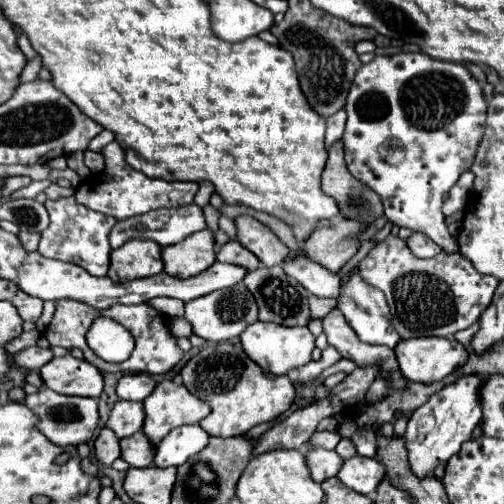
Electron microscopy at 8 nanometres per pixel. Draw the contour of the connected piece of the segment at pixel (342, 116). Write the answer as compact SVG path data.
M341 108L339 112L335 112L333 116L327 118L327 136L325 136L325 144L327 148L339 140L343 136L343 130L345 130L345 120L347 120L347 114L345 114L345 108Z

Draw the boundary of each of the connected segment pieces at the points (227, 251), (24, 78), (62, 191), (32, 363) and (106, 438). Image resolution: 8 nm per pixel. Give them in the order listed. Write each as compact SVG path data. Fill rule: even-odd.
M231 240L225 246L221 246L217 252L217 260L227 262L227 264L235 264L235 266L243 266L247 272L253 272L259 268L257 256L251 254L247 248L243 248L237 240Z
M35 56L33 60L29 60L29 62L27 62L27 66L25 66L25 70L21 72L21 82L29 82L29 80L35 80L41 68L43 68L41 56Z
M51 184L47 190L45 190L45 196L49 200L59 200L59 198L65 198L65 196L73 196L73 188L61 188L57 184Z
M31 346L21 350L15 356L15 362L23 368L23 370L39 370L43 364L47 364L53 358L53 352L49 348L39 348L39 346Z
M103 428L103 430L99 432L93 450L95 450L95 458L97 458L101 464L105 464L105 466L109 466L109 464L111 464L113 460L117 460L119 454L121 454L121 450L119 450L119 440L117 440L117 436L115 436L109 428Z

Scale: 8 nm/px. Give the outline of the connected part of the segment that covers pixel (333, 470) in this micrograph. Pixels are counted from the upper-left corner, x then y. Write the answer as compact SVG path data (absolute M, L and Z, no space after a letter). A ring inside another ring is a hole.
M311 446L305 458L307 458L307 468L311 472L311 478L317 484L321 484L327 478L333 478L339 472L339 464L343 464L343 460L335 450L327 450L321 446Z

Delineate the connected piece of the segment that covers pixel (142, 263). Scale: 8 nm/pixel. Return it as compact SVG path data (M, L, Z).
M127 240L121 248L111 252L111 266L107 276L115 282L147 278L163 270L161 246L149 240Z

